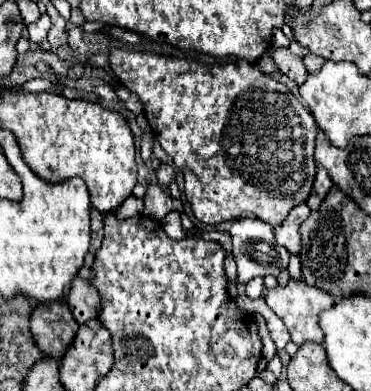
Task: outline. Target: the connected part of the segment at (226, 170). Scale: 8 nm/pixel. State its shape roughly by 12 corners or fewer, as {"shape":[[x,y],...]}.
{"shape":[[112,49],[198,221],[278,225],[316,121],[234,67]]}

